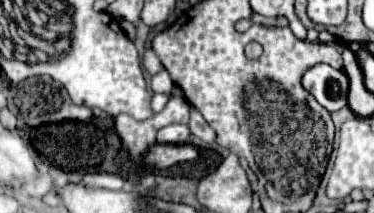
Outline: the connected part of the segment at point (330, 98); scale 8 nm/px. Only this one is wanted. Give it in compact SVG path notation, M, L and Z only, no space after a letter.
M314 65L302 75L304 89L330 113L346 107L348 77L330 65Z

